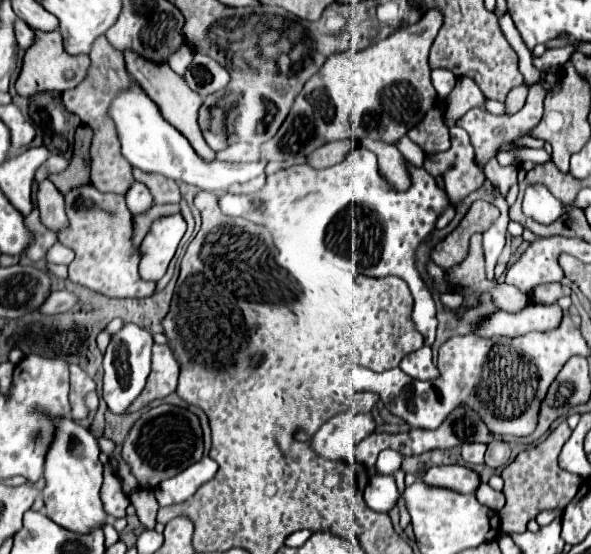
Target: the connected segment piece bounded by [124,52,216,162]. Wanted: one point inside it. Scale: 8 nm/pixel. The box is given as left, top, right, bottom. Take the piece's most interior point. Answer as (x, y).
(179, 105)

